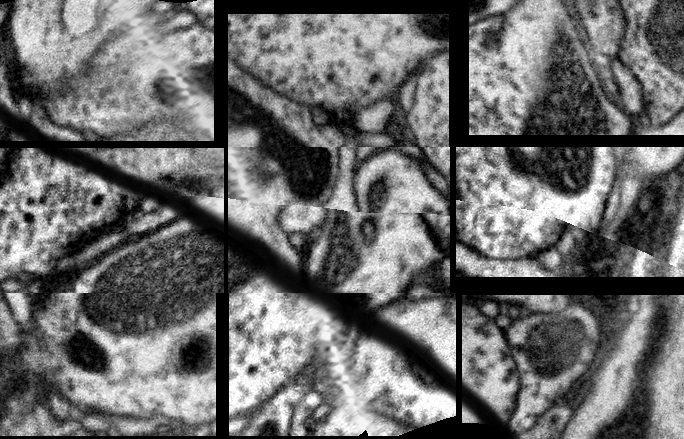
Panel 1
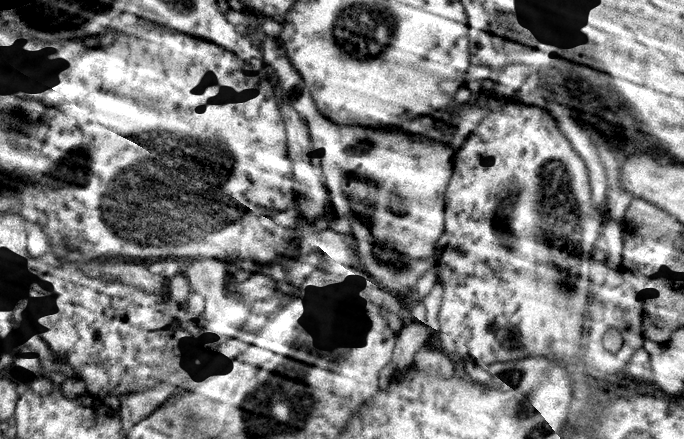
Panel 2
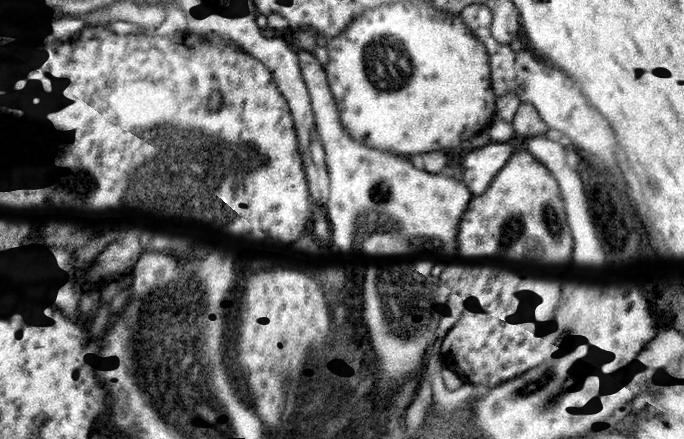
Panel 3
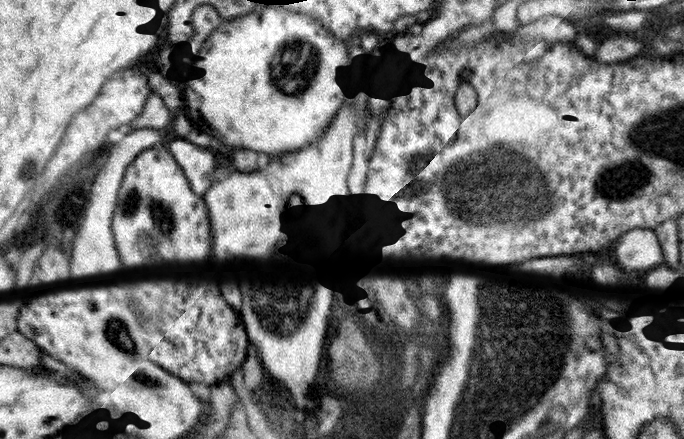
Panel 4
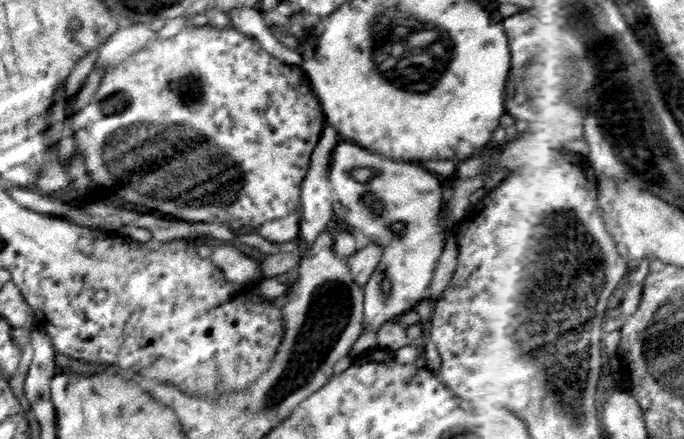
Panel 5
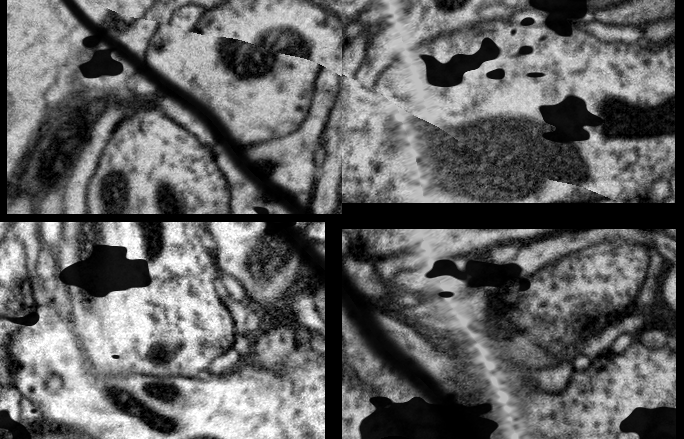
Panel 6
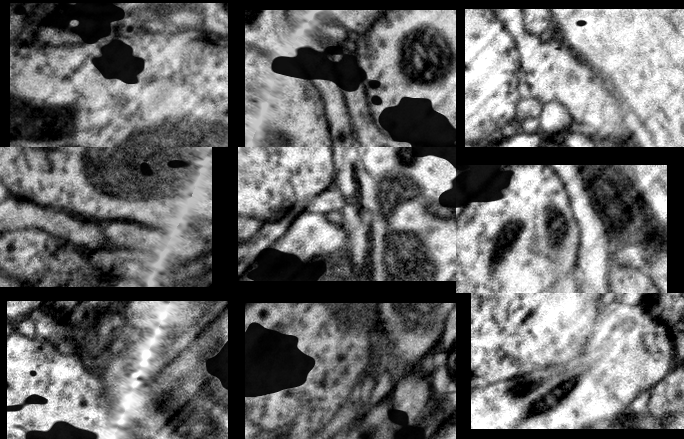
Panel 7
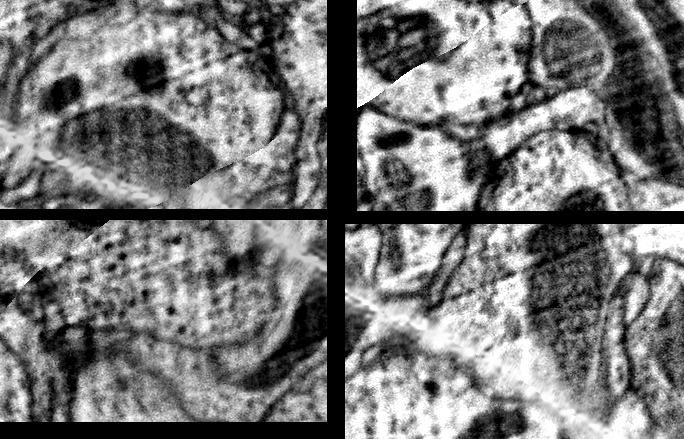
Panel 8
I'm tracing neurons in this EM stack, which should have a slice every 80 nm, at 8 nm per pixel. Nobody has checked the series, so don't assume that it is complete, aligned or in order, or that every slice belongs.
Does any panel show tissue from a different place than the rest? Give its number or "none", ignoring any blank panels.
none

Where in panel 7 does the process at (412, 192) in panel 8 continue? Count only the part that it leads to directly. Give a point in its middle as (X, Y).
(414, 256)

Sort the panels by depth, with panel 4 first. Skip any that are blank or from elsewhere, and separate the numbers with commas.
4, 3, 7, 6, 2, 1, 8, 5

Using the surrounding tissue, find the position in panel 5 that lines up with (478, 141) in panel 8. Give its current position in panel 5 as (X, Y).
(456, 175)

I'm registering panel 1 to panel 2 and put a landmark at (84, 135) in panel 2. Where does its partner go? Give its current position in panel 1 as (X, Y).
(94, 378)

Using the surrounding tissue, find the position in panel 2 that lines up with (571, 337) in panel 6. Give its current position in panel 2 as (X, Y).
(113, 368)

